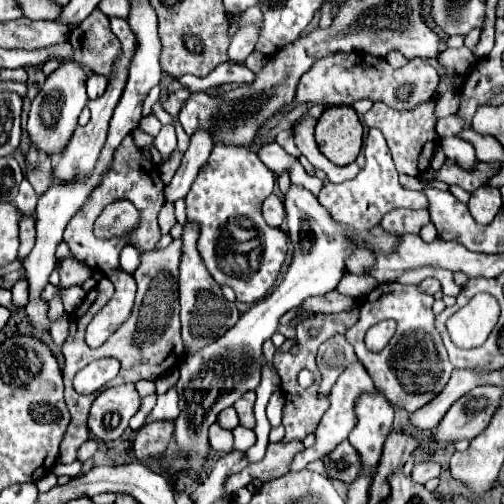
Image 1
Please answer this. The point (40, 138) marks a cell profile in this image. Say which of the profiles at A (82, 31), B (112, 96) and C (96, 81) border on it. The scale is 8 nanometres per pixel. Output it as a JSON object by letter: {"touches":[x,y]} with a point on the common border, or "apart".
{"A":{"touches":[80,65]},"B":{"touches":[66,144]},"C":{"touches":[85,87]}}

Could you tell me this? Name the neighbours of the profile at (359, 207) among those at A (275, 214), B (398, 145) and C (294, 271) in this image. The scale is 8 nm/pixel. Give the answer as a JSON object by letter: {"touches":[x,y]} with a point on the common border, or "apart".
{"A":"apart","B":{"touches":[388,148]},"C":{"touches":[331,215]}}

